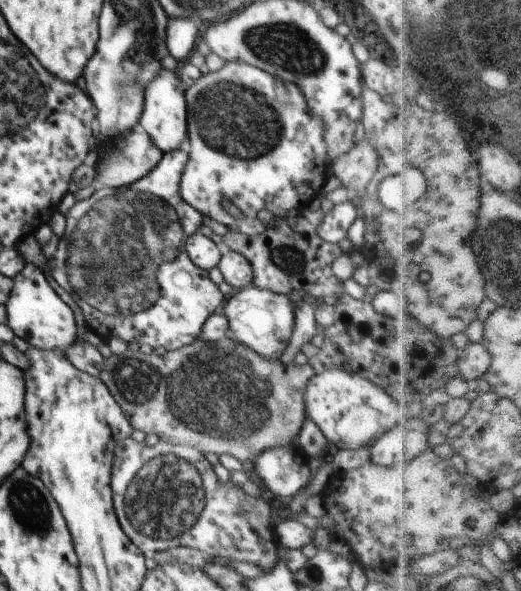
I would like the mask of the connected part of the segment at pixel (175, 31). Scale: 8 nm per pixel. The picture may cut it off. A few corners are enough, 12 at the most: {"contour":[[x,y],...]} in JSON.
{"contour":[[169,19],[167,49],[177,61],[195,51],[199,30],[191,19]]}

